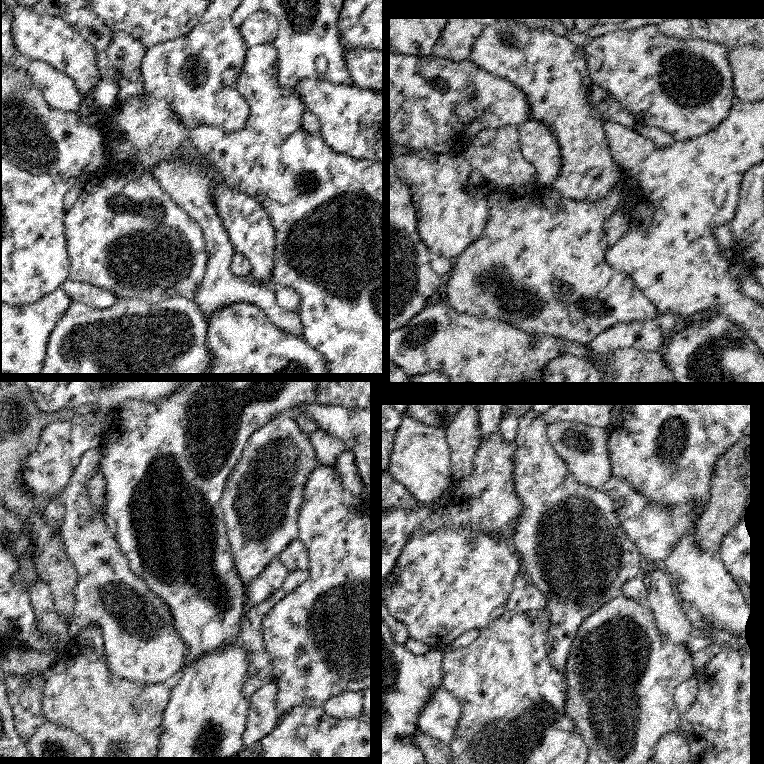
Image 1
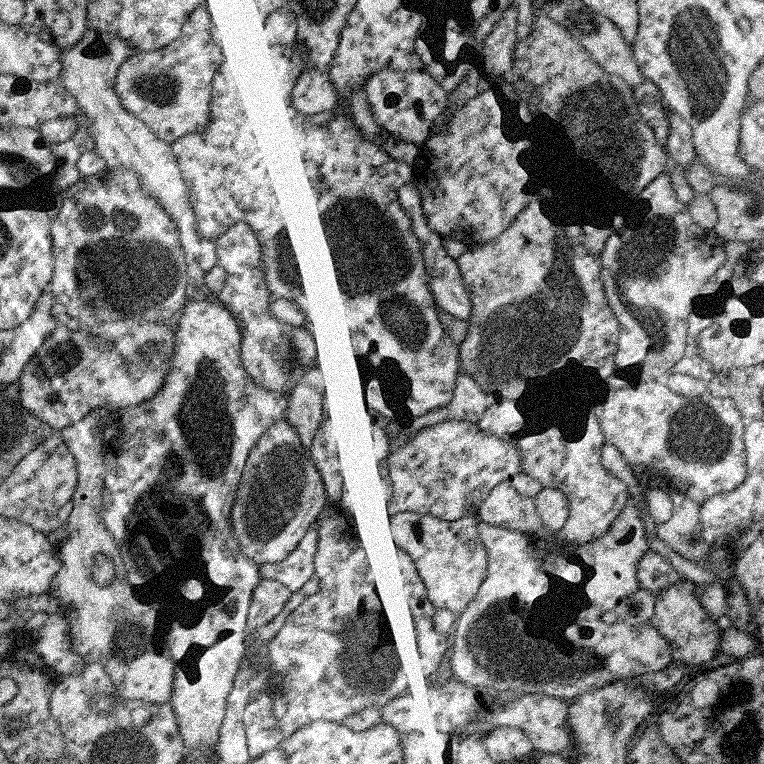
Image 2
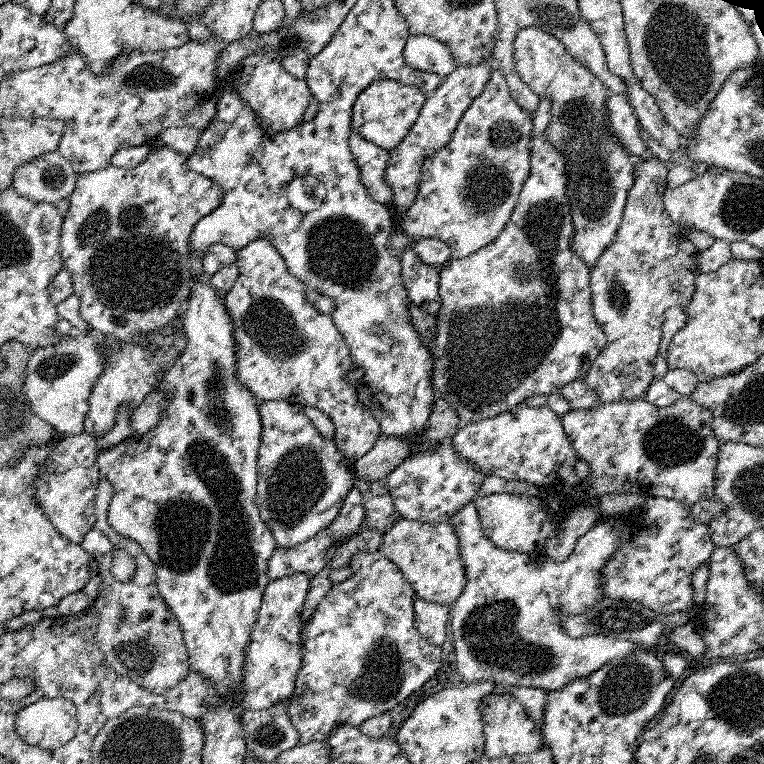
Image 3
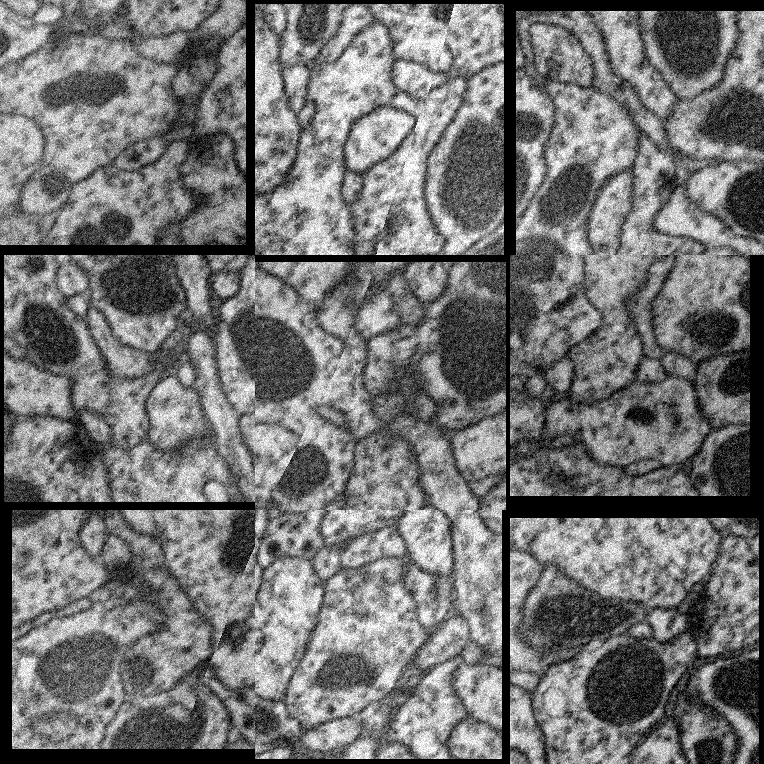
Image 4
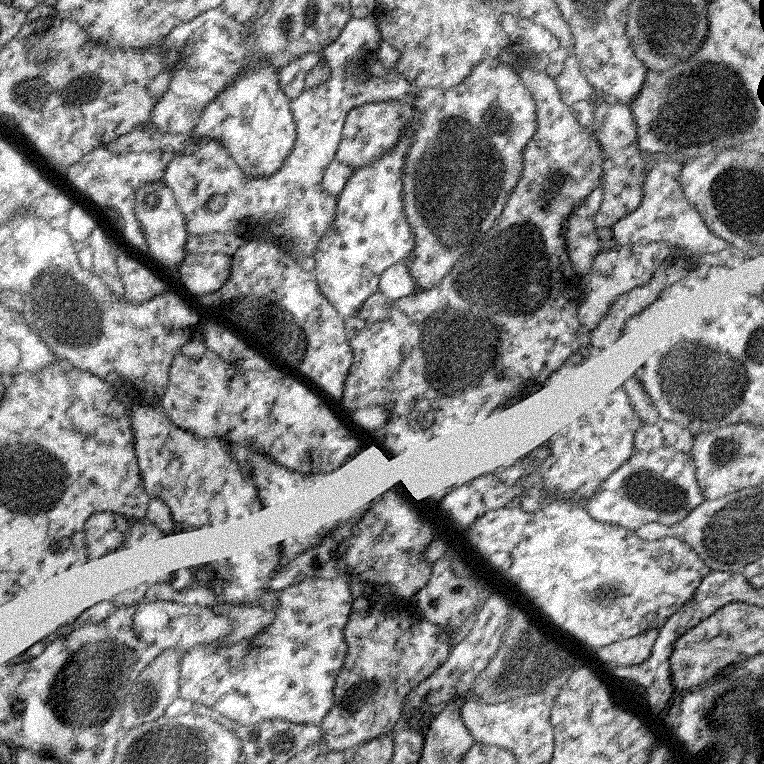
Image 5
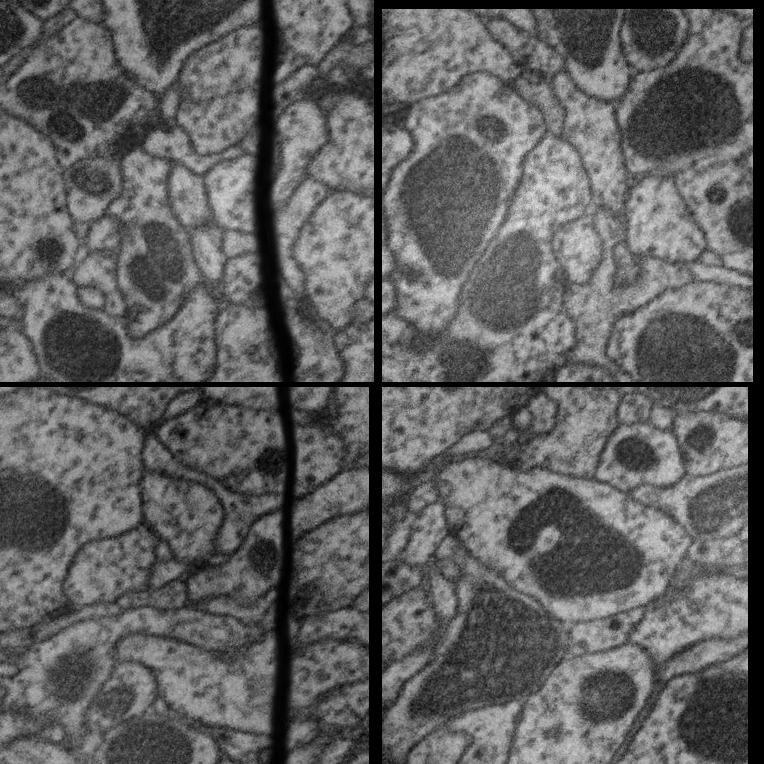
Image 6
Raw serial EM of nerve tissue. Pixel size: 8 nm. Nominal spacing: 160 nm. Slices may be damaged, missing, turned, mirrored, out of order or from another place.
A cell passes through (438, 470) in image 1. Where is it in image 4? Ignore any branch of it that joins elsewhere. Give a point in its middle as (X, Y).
(413, 79)

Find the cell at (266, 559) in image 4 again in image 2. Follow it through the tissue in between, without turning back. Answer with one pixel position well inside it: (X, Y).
(293, 572)

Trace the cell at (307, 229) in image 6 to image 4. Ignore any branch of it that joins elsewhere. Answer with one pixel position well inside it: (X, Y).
(397, 226)

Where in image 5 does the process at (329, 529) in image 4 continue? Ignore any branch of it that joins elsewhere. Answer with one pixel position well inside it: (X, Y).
(494, 329)

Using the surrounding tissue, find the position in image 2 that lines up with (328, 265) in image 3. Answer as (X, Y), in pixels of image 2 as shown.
(343, 261)

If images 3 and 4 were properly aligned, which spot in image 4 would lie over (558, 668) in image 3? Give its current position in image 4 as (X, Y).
(557, 662)

